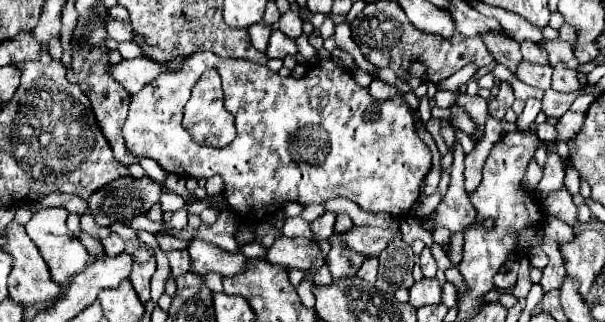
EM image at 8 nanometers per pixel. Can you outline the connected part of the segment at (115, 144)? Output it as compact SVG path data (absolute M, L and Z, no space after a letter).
M73 37L71 39L71 51L73 51L73 61L71 61L71 67L67 69L67 81L81 87L81 91L89 97L91 101L91 109L95 113L95 119L103 131L103 135L107 137L113 153L115 153L115 159L123 165L133 165L137 163L137 157L133 157L127 147L125 147L125 141L123 141L123 135L121 135L121 125L127 117L127 109L129 109L129 103L131 103L131 95L129 91L111 77L111 63L109 63L109 49L105 45L99 45L99 47L91 47L89 43L81 41L79 37Z

